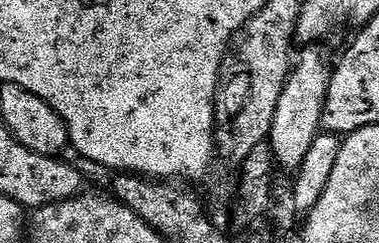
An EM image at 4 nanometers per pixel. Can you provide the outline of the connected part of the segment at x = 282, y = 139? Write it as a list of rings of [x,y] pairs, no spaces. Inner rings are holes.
[[[306,49],[302,60],[293,64],[289,77],[286,79],[284,89],[280,93],[280,101],[276,101],[276,117],[272,117],[272,129],[268,144],[279,168],[290,167],[296,169],[308,149],[320,134],[322,113],[326,104],[326,94],[332,74],[332,63],[329,63],[318,49]]]

